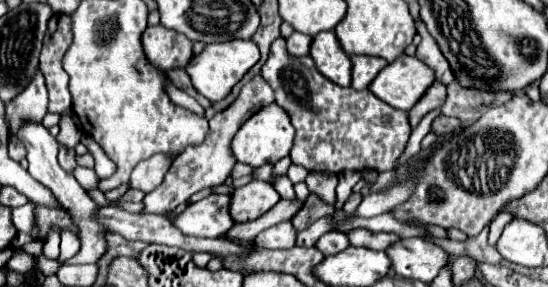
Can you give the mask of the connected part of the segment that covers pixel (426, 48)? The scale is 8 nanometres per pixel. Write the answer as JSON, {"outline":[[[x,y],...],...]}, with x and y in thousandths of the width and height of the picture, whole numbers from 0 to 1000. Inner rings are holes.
{"outline":[[[759,77],[759,91],[763,91],[763,118],[770,125],[770,146],[759,167],[759,202],[766,202],[766,216],[774,216],[777,230],[785,230],[792,244],[799,286],[807,286],[810,300],[818,300],[828,279],[828,258],[821,244],[818,209],[810,209],[803,167],[796,160],[796,139],[788,139],[788,125],[774,98],[774,84]]]}

